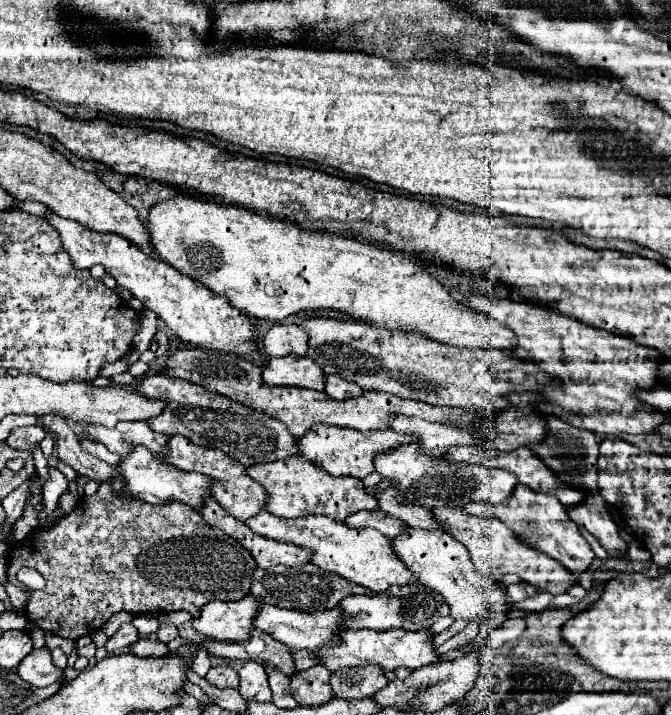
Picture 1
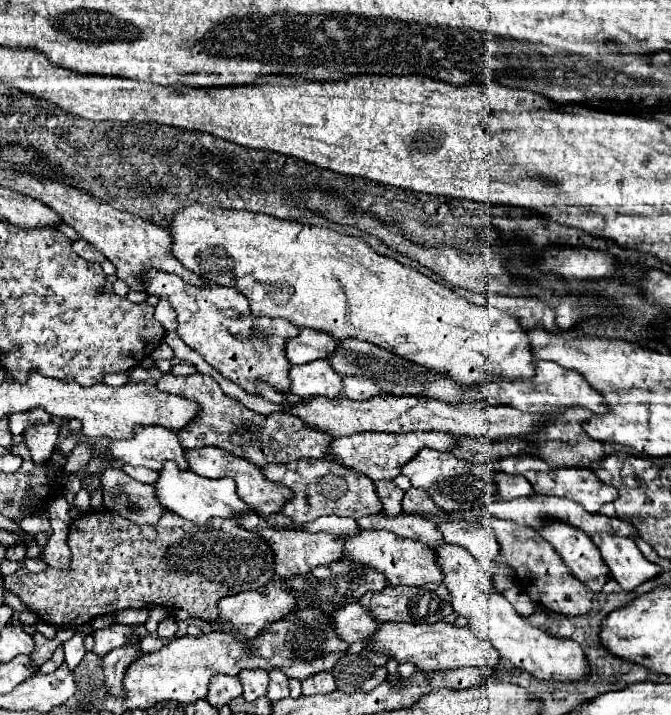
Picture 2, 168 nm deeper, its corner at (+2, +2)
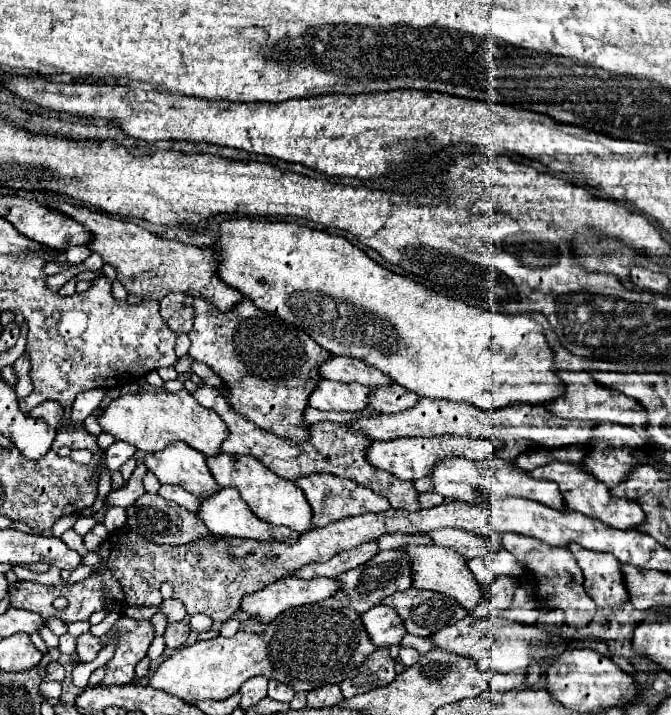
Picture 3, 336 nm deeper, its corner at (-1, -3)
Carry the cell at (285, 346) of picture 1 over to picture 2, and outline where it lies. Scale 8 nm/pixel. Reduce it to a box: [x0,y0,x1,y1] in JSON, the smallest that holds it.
[285,328,335,364]

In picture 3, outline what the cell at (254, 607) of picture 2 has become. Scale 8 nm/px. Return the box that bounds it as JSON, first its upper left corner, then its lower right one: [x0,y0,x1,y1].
[242,577,340,623]

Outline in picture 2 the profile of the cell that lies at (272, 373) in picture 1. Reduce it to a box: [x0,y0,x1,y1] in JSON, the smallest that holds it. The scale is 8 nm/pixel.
[289,360,341,398]

